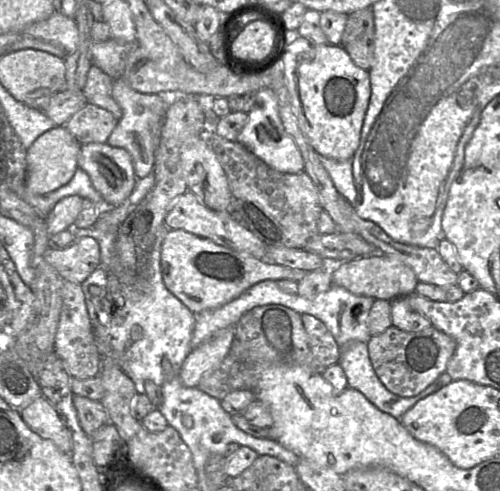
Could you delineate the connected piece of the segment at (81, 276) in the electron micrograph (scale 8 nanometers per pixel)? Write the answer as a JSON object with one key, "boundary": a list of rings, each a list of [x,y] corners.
{"boundary":[[[91,236],[76,237],[74,242],[64,249],[46,249],[42,259],[53,266],[64,280],[81,284],[92,272],[100,267],[99,244]]]}

